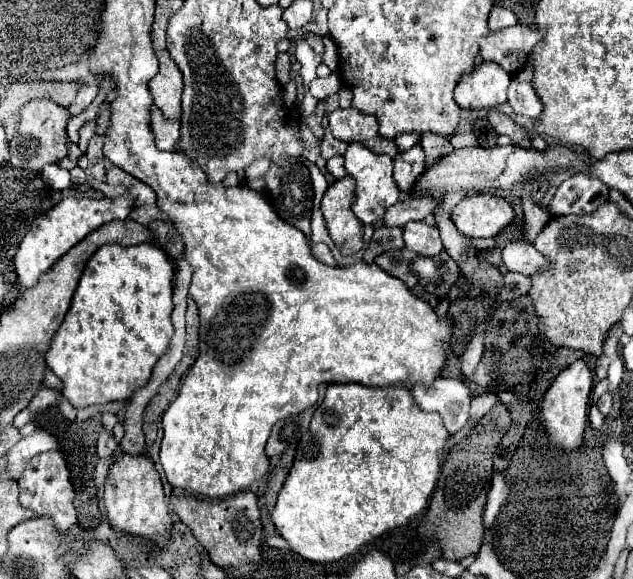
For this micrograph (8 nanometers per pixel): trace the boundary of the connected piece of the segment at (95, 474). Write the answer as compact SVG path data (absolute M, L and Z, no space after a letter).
M51 406L47 410L35 412L35 424L41 430L47 430L59 440L59 450L65 456L67 468L71 472L71 482L75 488L75 508L77 508L77 524L85 530L93 530L99 524L105 524L105 508L103 508L103 482L105 468L99 470L99 458L95 454L95 442L101 430L101 414L95 414L83 422L69 422L61 416L59 408Z

